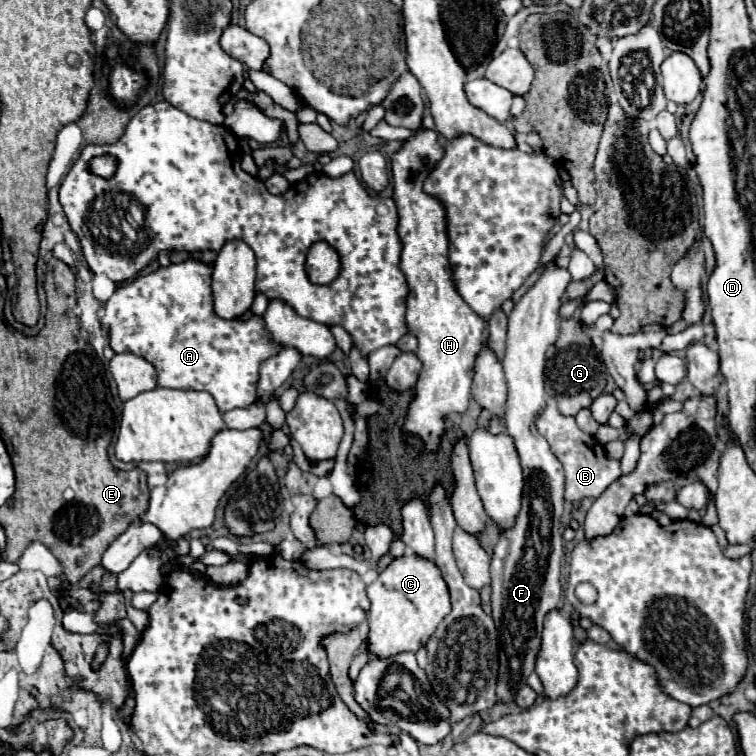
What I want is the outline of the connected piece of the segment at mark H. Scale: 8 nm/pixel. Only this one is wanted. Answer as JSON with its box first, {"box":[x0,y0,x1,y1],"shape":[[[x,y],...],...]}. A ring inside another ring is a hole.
{"box":[393,131,487,453],"shape":[[[421,131],[413,139],[405,141],[403,149],[393,155],[393,183],[395,193],[393,201],[399,211],[399,237],[403,243],[401,251],[401,271],[407,277],[409,295],[407,295],[407,329],[419,339],[417,357],[423,363],[421,375],[415,383],[413,401],[407,407],[403,435],[415,435],[423,443],[423,453],[437,453],[441,447],[441,439],[445,435],[445,423],[451,413],[465,413],[471,399],[471,379],[473,379],[473,363],[481,349],[487,323],[463,301],[451,281],[451,267],[447,257],[447,229],[445,229],[445,209],[439,199],[427,195],[423,191],[423,179],[435,167],[435,163],[443,157],[443,145],[435,131]]]}

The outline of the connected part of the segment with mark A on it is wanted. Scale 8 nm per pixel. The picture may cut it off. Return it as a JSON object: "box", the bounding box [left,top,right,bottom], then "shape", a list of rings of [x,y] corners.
{"box":[101,257,283,413],"shape":[[[191,257],[183,263],[171,263],[149,275],[135,277],[131,283],[119,285],[113,297],[105,303],[101,325],[107,329],[109,345],[115,353],[135,353],[157,369],[159,387],[207,391],[213,395],[219,411],[225,413],[237,407],[251,407],[255,403],[259,365],[271,355],[277,355],[283,345],[271,339],[265,329],[265,321],[257,315],[251,315],[251,319],[219,317],[213,309],[211,273],[211,265]]]}

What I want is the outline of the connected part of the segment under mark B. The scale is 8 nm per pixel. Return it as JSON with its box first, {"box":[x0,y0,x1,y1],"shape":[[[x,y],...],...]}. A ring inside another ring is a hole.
{"box":[537,399,623,501],"shape":[[[555,399],[547,401],[543,415],[537,419],[537,431],[549,441],[551,451],[565,467],[565,499],[567,501],[579,501],[585,497],[597,499],[613,481],[617,481],[623,475],[619,461],[609,459],[601,443],[597,443],[593,437],[579,431],[573,417],[563,417],[557,411]]]}

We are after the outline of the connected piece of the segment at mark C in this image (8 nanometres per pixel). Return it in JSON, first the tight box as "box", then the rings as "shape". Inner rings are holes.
{"box":[367,555,451,659],"shape":[[[417,555],[395,559],[371,585],[367,585],[371,601],[367,615],[367,649],[371,657],[387,659],[403,651],[417,653],[433,635],[441,619],[451,611],[449,591],[433,561]]]}

